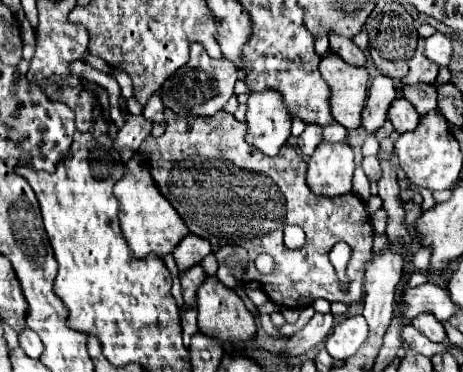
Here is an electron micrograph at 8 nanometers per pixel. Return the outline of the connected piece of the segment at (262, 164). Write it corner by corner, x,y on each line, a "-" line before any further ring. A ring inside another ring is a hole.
166,109
164,119
166,119
166,133
160,137
152,137
152,135
146,137
144,145
140,145
140,153
144,153
144,157
152,165
154,181
160,185
160,191
176,207
186,227
194,235
206,237
212,243
214,251
222,245
242,245
250,255
250,263
244,279
258,281
264,293
276,305
302,309
312,305
318,297
330,303
342,301
346,305
358,303
362,299
366,265
368,261
372,261
374,227
370,223
366,205
358,195
354,195
352,191
340,197
320,197
312,193
312,189
306,183
306,161
298,155
296,147
286,143
276,157
268,157
260,153
256,147
248,145
246,141
248,125
238,121
234,115
226,111
220,111
212,117
192,117
192,115
180,117
174,111
-
288,225
300,225
306,233
306,245
298,251
290,251
284,247
282,233
284,233
284,227
-
338,241
346,241
352,247
352,257
362,259
362,267
346,267
346,275
350,279
348,289
340,289
338,275
328,259
330,249
-
260,253
270,253
276,261
276,269
270,275
260,275
252,263
254,257
258,257

